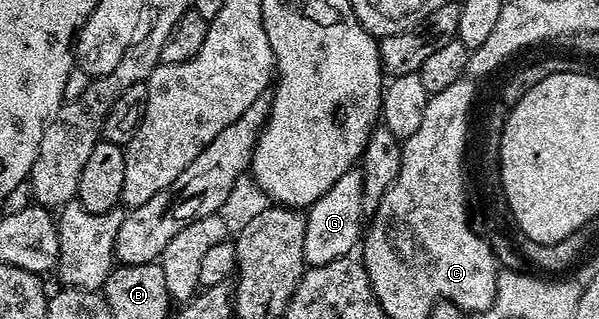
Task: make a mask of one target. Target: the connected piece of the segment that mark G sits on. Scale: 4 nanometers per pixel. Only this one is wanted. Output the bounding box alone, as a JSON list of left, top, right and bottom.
[302,168,366,266]

